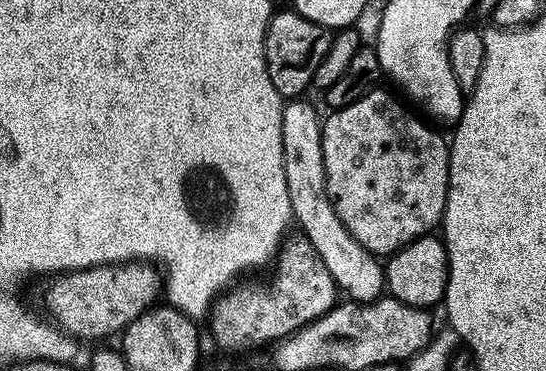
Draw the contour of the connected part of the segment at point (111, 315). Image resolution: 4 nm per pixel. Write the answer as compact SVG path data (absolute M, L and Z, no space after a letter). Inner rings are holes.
M125 261L123 263L117 263L114 265L92 265L88 269L70 269L66 273L58 273L55 274L51 278L52 281L48 285L48 290L44 293L44 309L46 312L52 316L51 324L61 329L64 333L69 333L72 337L77 337L80 341L96 341L92 343L100 343L103 337L112 337L115 335L123 334L126 326L131 323L134 319L138 319L138 315L140 313L144 313L147 309L153 308L157 304L158 298L156 296L161 296L162 293L162 273L159 268L155 264L152 263L137 263L134 261Z

